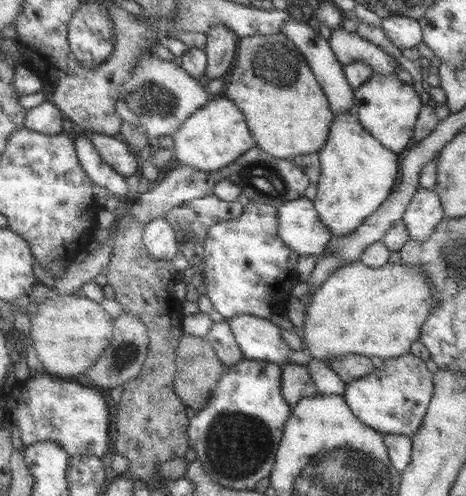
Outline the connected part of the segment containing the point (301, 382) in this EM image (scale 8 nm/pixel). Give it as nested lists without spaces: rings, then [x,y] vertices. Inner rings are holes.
[[[285,363],[280,366],[280,393],[283,400],[293,408],[299,399],[318,394],[304,366]]]

